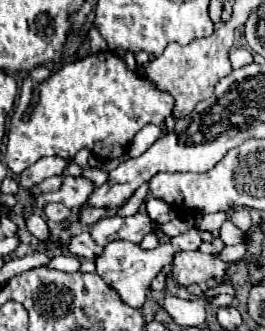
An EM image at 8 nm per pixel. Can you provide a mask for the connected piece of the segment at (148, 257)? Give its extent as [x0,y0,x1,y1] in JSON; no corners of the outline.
[95,228,201,308]

